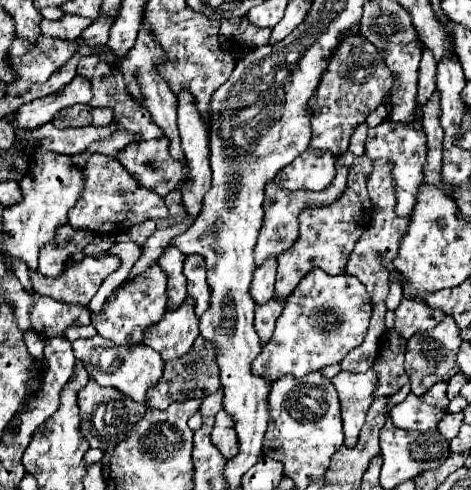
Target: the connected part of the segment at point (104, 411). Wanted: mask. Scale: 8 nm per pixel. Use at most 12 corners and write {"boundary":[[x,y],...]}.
{"boundary":[[95,379],[77,393],[81,433],[105,451],[147,407]]}

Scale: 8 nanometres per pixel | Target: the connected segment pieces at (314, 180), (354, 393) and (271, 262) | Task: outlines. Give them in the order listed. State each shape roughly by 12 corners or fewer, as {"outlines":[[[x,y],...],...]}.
{"outlines":[[[307,149],[277,173],[285,191],[323,191],[331,151]],[[373,369],[337,373],[347,447],[357,443],[379,385]],[[277,259],[255,269],[251,297],[263,305],[273,297]]]}

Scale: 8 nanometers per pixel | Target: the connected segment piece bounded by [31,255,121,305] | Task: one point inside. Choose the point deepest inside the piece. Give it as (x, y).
(78, 284)

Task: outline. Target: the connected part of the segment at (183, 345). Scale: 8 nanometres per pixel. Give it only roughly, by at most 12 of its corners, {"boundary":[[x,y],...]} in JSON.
{"boundary":[[193,297],[147,327],[143,345],[163,361],[185,355],[199,333]]}

